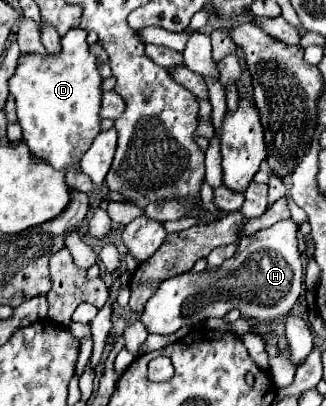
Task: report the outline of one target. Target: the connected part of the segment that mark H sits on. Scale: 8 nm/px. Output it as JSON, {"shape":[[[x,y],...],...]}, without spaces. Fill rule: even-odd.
{"shape":[[[279,220],[277,224],[255,232],[253,236],[243,236],[239,240],[239,248],[233,258],[225,260],[217,270],[205,270],[201,274],[183,274],[175,276],[171,280],[165,280],[157,292],[149,298],[145,304],[145,310],[141,314],[141,322],[145,324],[149,334],[173,334],[181,326],[193,326],[199,320],[207,318],[223,318],[231,308],[239,308],[243,316],[253,318],[257,322],[269,322],[273,318],[285,316],[291,306],[301,296],[301,284],[303,284],[303,264],[297,250],[297,230],[299,226],[293,220]]]}

